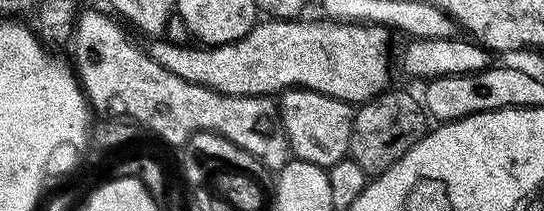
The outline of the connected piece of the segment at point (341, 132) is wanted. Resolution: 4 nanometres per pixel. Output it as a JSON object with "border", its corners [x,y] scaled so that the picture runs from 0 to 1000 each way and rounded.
{"border":[[[540,412],[513,455],[511,521],[518,550],[518,616],[542,749],[570,763],[570,782],[585,782],[597,801],[642,749],[651,611],[649,493]]]}

